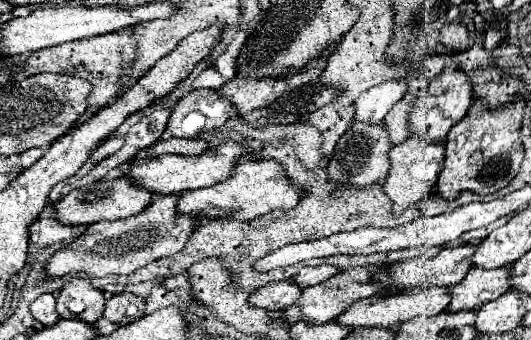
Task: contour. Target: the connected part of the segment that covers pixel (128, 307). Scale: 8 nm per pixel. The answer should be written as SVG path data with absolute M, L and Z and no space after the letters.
M118 293L106 301L104 317L108 321L134 321L144 315L144 299L134 293Z

